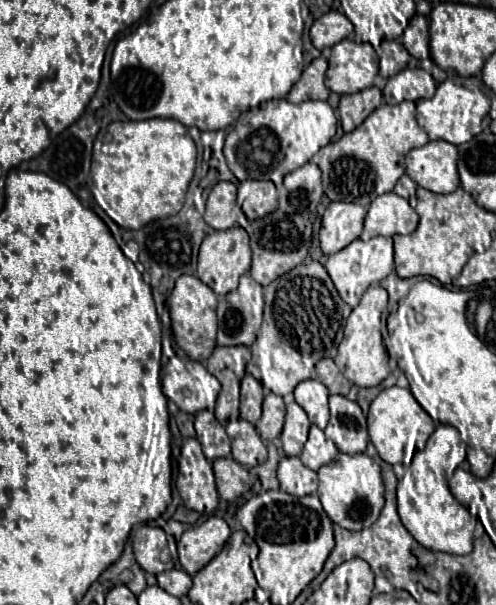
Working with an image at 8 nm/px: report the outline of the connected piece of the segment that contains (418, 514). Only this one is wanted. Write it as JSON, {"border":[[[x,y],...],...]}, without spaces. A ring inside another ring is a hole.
{"border":[[[439,424],[427,440],[425,450],[415,452],[405,478],[399,482],[397,510],[401,522],[411,532],[411,536],[427,550],[447,554],[469,554],[473,550],[473,530],[477,520],[465,506],[461,506],[453,498],[447,486],[447,480],[451,478],[455,468],[465,460],[466,449],[467,445],[459,438],[459,432],[453,426]]]}

